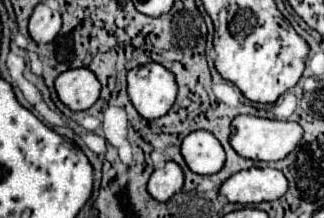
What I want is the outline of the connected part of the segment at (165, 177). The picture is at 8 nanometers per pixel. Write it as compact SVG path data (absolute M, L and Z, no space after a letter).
M166 162L148 180L148 192L158 202L168 202L184 184L184 174L176 162Z

